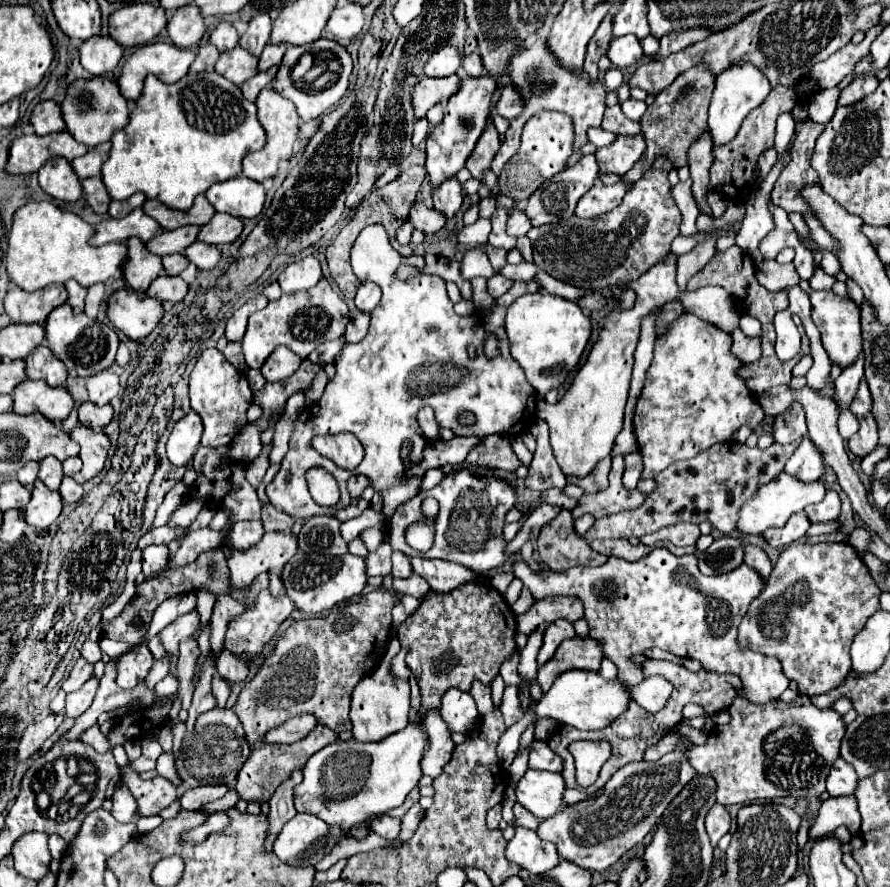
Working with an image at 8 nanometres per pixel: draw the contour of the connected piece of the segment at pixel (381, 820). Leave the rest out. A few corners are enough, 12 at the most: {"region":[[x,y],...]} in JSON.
{"region":[[381,815],[373,831],[385,839],[397,839],[399,819]]}

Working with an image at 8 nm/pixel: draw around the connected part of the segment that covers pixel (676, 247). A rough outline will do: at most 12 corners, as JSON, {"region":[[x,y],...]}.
{"region":[[679,235],[673,241],[673,253],[685,255],[689,253],[703,235],[683,237]]}

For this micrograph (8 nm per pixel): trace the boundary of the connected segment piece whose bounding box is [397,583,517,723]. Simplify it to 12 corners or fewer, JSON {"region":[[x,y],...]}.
{"region":[[491,585],[427,595],[397,629],[439,709],[491,685],[517,652],[516,615]]}

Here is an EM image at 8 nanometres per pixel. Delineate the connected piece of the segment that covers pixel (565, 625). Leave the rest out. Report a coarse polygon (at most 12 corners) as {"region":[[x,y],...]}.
{"region":[[555,621],[545,629],[537,663],[553,657],[561,641],[573,639],[569,621]]}

